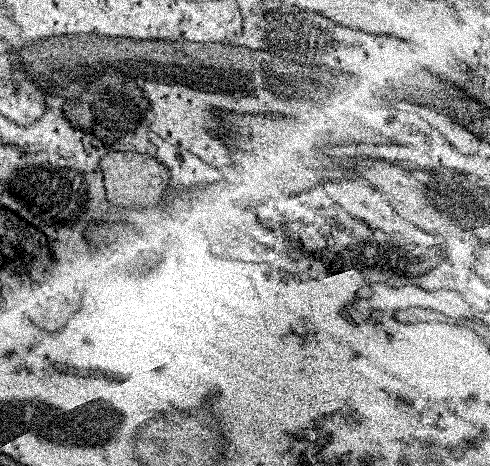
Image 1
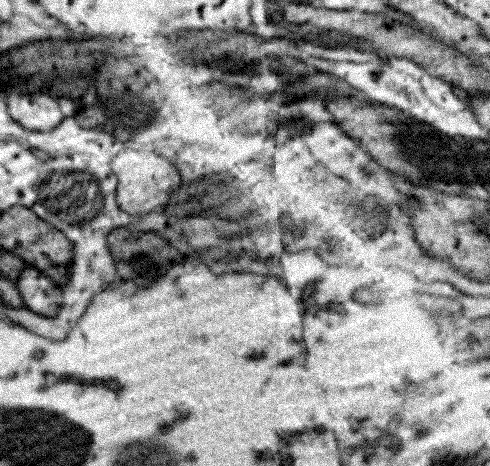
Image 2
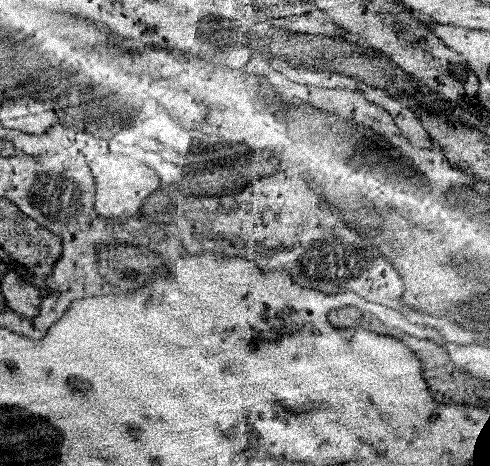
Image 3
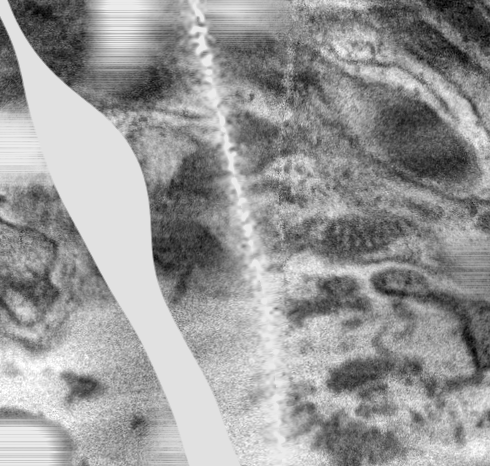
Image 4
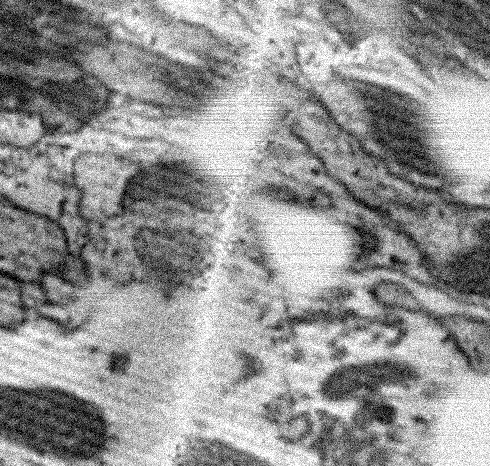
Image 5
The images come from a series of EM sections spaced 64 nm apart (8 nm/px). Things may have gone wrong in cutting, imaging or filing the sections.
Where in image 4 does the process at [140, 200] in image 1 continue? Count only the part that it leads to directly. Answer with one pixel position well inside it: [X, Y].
[163, 151]

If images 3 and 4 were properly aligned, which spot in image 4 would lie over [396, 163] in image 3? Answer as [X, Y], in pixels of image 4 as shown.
[443, 137]

